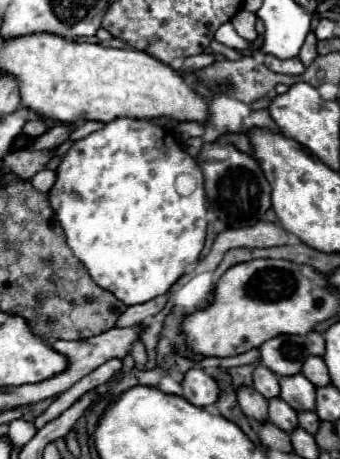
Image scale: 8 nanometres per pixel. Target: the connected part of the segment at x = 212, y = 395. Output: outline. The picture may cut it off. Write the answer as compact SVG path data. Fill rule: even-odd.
M190 369L184 377L184 399L196 407L210 407L218 401L220 389L216 381L202 369Z

